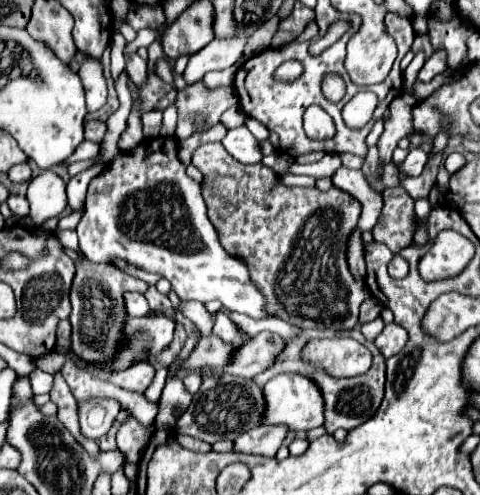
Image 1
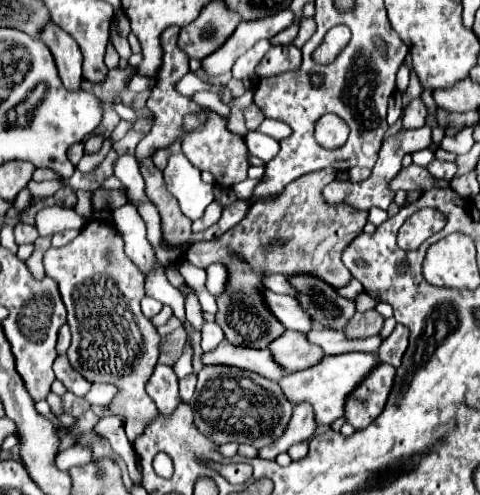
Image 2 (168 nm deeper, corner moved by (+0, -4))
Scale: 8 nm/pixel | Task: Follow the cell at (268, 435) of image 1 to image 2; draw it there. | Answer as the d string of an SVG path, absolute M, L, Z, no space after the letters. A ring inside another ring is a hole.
M297 405L293 409L291 421L287 423L287 431L283 431L283 435L279 439L275 439L275 443L261 447L259 457L261 459L275 459L279 453L287 451L291 445L307 441L315 433L315 429L317 429L317 425L315 425L311 407L309 405Z

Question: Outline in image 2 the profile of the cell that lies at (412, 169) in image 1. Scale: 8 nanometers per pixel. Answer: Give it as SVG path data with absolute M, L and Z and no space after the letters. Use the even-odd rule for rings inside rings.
M433 159L427 165L427 171L429 171L429 175L433 175L437 179L449 179L451 181L455 177L455 163L445 163L445 161Z

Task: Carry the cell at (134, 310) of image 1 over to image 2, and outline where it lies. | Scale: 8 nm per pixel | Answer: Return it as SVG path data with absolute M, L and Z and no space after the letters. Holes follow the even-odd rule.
M145 297L143 301L141 301L141 311L143 311L143 315L145 317L155 317L159 311L161 311L161 303L159 301L155 301L155 299L151 299L151 297Z

